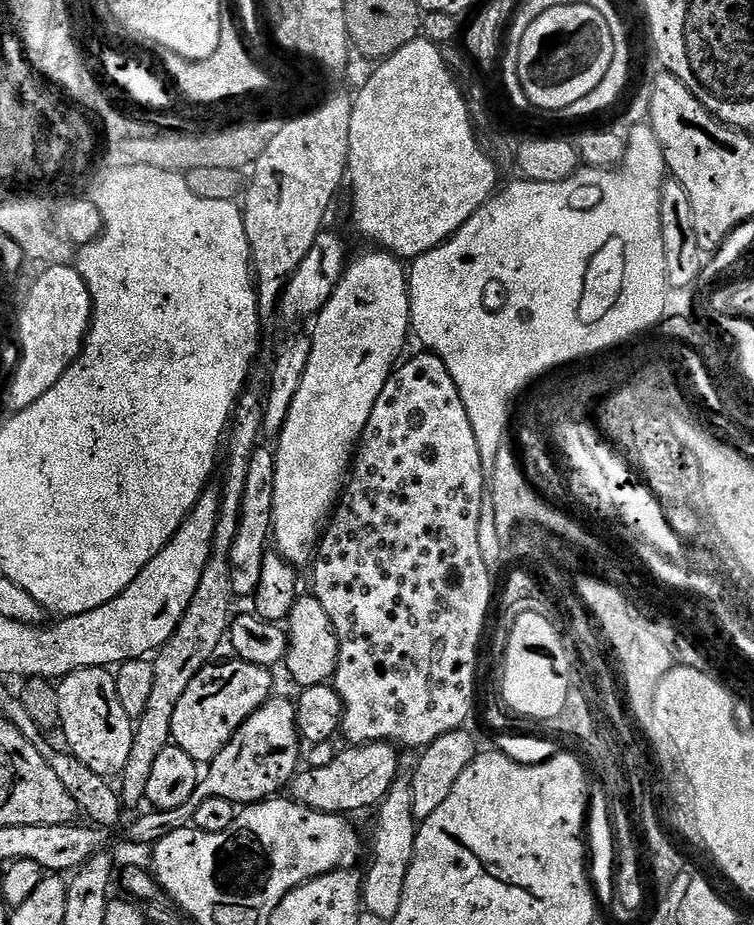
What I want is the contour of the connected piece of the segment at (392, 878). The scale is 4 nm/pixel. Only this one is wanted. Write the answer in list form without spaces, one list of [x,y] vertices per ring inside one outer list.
[[[403,749],[398,760],[398,774],[390,786],[390,790],[381,800],[376,814],[376,830],[374,832],[374,864],[368,876],[364,878],[365,885],[370,886],[398,886],[407,883],[407,869],[410,866],[416,846],[418,821],[413,814],[413,782],[415,772],[419,769],[421,751],[419,749]]]

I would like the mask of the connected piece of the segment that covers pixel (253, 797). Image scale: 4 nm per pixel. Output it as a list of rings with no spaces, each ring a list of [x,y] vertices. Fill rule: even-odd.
[[[269,698],[260,709],[230,738],[230,742],[207,765],[208,773],[196,785],[189,803],[167,810],[148,810],[136,820],[134,839],[140,844],[154,846],[166,834],[189,827],[196,808],[210,798],[229,800],[235,806],[251,806],[275,797],[289,787],[292,777],[302,764],[302,737],[296,729],[296,706],[291,699]]]

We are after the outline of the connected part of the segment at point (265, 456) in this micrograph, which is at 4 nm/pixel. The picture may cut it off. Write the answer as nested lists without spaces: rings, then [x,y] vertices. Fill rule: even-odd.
[[[259,447],[250,458],[250,470],[246,474],[246,494],[242,502],[242,514],[238,534],[234,538],[234,546],[228,555],[228,565],[232,568],[230,582],[233,597],[255,597],[262,578],[264,556],[270,551],[272,536],[272,499],[274,498],[274,474],[276,473],[276,457],[271,447]]]

